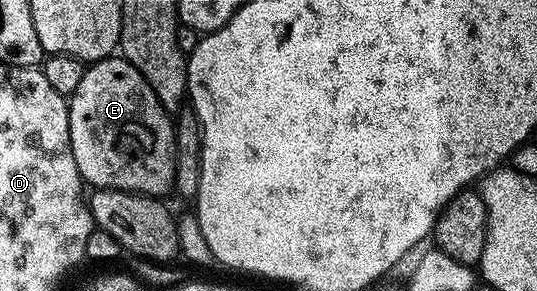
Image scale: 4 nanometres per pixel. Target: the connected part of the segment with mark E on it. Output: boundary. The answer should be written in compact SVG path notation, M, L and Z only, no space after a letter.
M110 57L108 59L99 59L95 63L88 64L85 67L83 77L79 81L79 89L68 100L69 105L69 140L71 141L71 149L75 157L75 165L77 172L86 184L94 183L92 186L97 189L112 189L114 191L128 191L130 193L140 193L150 197L164 196L164 191L174 186L174 132L175 127L165 110L165 107L157 100L153 92L152 85L146 81L139 69L135 69L135 65L128 63L123 57Z

